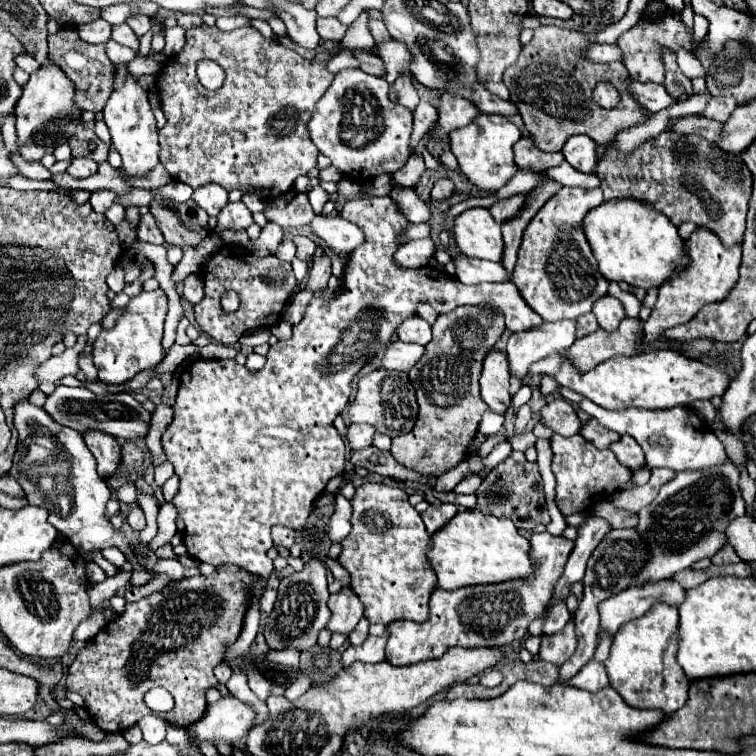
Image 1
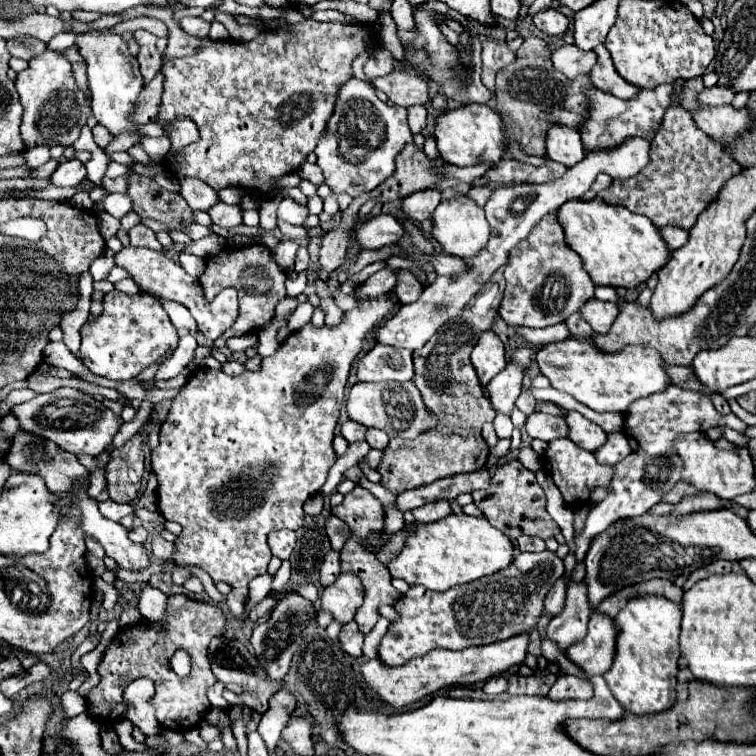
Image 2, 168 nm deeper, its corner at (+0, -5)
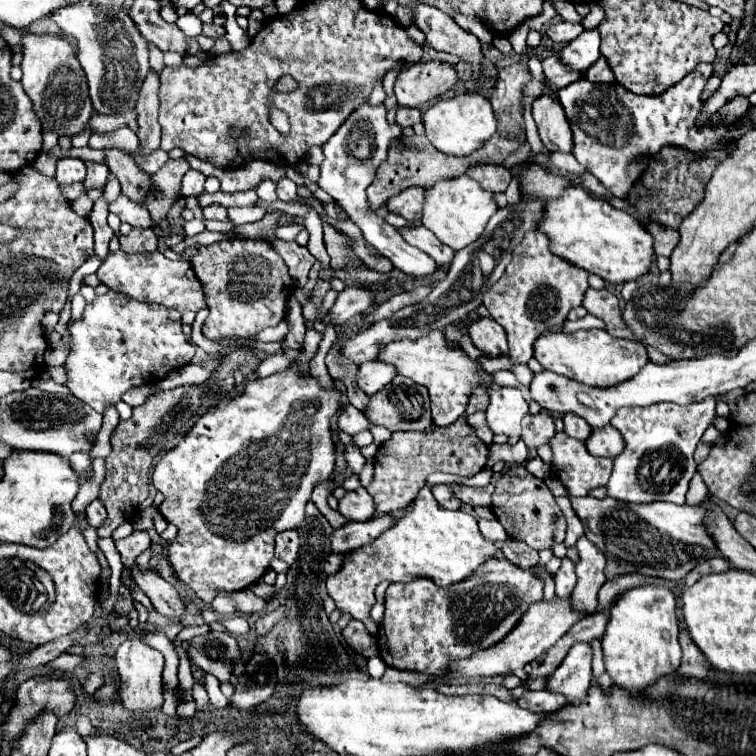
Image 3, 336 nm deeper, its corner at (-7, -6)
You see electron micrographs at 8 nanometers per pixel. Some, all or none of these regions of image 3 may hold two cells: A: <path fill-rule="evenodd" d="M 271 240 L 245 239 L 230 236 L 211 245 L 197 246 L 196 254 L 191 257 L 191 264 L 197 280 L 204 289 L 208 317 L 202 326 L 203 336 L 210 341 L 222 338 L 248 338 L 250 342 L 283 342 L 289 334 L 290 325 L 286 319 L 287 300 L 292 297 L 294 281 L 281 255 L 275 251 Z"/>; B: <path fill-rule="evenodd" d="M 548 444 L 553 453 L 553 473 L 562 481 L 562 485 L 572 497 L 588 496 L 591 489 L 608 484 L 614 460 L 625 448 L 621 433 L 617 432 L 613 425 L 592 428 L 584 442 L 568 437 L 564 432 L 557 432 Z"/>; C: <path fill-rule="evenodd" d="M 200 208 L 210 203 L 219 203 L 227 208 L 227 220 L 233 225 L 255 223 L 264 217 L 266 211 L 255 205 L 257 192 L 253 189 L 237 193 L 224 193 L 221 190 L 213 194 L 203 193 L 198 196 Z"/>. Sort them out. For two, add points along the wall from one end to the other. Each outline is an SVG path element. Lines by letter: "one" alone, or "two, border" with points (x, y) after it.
A: two, border (285, 318), (279, 323), (273, 326), (266, 326), (256, 334), (247, 337)
B: two, border (584, 442), (586, 448), (594, 456), (608, 457), (613, 460)
C: two, border (254, 204), (240, 206), (226, 207)

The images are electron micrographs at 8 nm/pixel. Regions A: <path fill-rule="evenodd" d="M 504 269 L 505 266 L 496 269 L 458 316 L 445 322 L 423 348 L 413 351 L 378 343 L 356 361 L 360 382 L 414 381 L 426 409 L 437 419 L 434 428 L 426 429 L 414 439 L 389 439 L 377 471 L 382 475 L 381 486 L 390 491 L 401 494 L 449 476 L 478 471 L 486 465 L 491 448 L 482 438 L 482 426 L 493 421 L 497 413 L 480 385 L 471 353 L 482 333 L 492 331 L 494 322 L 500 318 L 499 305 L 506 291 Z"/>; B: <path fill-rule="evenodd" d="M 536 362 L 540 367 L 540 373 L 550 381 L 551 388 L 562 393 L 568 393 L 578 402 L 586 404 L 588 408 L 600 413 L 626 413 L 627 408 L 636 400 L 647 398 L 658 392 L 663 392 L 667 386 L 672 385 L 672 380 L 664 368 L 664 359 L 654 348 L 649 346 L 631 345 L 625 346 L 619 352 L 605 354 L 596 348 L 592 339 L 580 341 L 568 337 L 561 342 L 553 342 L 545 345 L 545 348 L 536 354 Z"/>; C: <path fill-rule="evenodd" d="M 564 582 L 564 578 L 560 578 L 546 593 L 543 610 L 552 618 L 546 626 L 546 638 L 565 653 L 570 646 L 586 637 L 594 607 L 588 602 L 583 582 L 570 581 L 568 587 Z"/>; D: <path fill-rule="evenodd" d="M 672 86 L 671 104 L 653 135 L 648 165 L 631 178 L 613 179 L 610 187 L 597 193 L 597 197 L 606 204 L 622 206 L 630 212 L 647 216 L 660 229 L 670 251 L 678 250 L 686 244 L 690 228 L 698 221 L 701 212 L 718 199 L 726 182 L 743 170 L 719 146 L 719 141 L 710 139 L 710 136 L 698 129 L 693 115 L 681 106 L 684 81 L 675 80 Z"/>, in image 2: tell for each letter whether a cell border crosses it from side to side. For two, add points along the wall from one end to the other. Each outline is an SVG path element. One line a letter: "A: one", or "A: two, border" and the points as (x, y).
A: two, border (413, 351), (413, 366), (413, 380)
B: one
C: two, border (567, 587), (563, 608), (551, 617)
D: two, border (660, 229), (670, 224), (689, 230)

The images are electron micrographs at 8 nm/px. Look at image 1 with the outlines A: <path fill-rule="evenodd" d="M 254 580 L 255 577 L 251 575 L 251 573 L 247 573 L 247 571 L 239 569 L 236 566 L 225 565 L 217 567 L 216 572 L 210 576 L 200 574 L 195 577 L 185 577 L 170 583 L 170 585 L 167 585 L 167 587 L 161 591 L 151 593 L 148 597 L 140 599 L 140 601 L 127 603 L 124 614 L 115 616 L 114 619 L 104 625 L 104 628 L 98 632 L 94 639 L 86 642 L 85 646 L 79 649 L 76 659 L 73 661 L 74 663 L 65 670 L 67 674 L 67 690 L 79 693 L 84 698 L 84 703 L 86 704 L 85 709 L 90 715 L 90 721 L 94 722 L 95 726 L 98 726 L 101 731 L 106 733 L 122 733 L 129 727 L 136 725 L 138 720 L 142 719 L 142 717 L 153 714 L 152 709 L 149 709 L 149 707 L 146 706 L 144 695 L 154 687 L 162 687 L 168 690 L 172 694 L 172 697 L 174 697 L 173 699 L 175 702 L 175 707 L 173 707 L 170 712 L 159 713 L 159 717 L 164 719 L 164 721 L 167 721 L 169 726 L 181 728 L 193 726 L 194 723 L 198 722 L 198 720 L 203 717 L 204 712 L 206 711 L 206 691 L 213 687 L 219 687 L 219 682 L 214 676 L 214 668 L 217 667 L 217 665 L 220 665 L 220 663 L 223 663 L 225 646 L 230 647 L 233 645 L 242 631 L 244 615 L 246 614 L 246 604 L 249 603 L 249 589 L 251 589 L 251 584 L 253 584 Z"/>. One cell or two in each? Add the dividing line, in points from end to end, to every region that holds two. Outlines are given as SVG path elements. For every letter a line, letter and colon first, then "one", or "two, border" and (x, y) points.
A: one

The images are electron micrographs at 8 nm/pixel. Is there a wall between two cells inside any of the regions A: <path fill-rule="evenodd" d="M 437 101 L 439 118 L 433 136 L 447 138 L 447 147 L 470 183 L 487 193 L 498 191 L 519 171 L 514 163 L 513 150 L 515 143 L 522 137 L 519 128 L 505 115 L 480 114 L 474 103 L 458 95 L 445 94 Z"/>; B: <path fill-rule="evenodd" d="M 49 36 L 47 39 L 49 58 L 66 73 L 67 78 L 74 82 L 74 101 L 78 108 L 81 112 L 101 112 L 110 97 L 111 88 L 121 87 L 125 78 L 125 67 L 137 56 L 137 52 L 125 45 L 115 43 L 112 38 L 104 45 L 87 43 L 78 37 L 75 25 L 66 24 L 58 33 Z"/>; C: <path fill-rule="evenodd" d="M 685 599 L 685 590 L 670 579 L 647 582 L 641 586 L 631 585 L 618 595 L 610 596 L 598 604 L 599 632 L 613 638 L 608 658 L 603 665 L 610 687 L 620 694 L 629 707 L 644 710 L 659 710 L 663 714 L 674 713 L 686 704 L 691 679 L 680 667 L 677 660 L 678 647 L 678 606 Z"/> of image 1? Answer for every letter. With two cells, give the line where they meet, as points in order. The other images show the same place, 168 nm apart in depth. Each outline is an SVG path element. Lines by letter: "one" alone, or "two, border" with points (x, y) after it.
A: two, border (481, 114), (478, 114), (471, 122), (454, 129), (447, 138)
B: two, border (105, 44), (106, 54), (115, 68), (113, 85)
C: two, border (677, 608), (665, 602), (655, 602), (638, 618), (633, 618), (626, 622), (613, 638)

